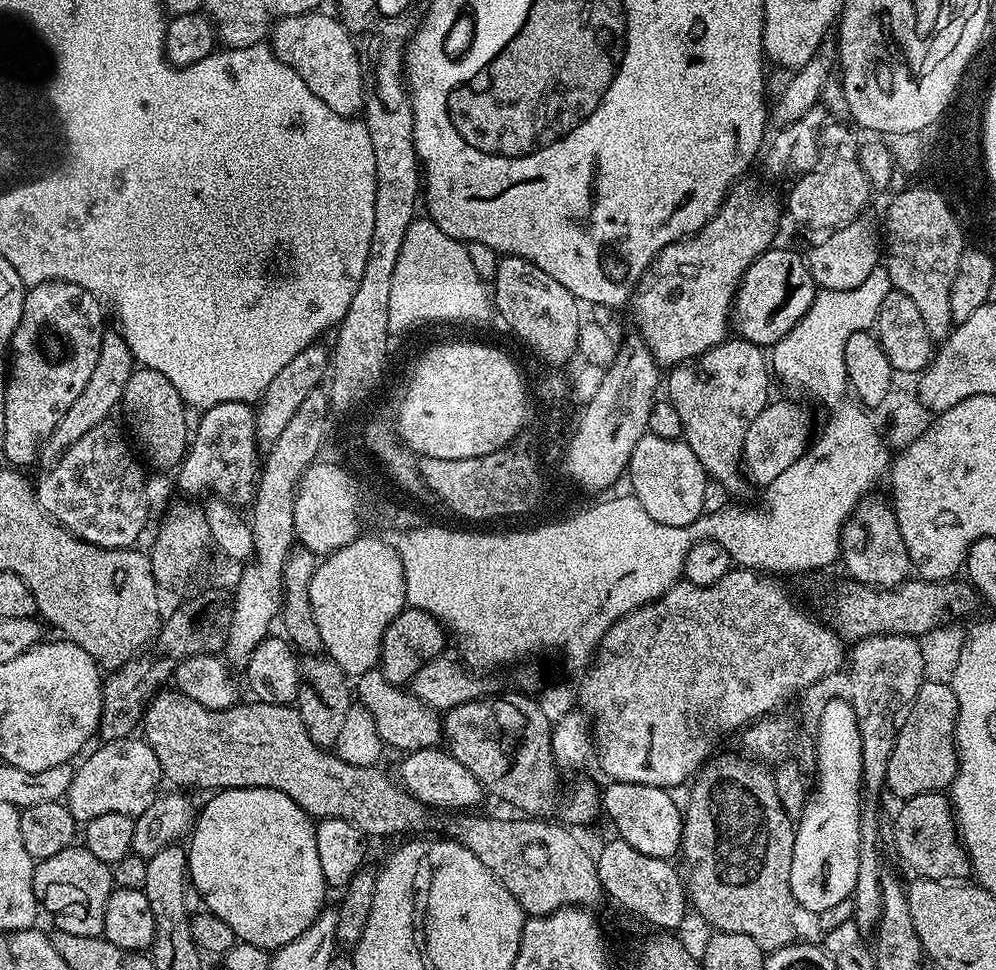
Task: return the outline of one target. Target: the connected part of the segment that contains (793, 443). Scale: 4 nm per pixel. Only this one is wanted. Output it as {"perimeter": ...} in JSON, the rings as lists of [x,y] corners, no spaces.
{"perimeter":[[[788,400],[770,402],[758,414],[758,418],[748,421],[746,438],[744,439],[743,467],[746,469],[746,476],[759,486],[767,486],[786,470],[786,466],[793,464],[801,456],[810,443],[812,432],[812,420],[804,408],[791,404]]]}

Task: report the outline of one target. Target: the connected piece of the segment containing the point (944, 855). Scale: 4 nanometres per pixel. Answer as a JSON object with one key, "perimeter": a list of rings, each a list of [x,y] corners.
{"perimeter":[[[927,792],[903,801],[894,812],[892,839],[894,851],[925,880],[960,882],[969,875],[970,861],[958,825],[954,819],[952,801],[944,792]]]}

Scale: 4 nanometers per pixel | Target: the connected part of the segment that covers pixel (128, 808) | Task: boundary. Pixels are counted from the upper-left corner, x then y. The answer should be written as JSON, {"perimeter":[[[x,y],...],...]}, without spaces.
{"perimeter":[[[143,738],[109,740],[99,746],[101,748],[97,752],[89,751],[75,765],[73,780],[66,795],[71,819],[87,822],[90,818],[98,818],[98,814],[111,812],[133,818],[140,816],[155,802],[161,791],[162,777],[154,750]]]}

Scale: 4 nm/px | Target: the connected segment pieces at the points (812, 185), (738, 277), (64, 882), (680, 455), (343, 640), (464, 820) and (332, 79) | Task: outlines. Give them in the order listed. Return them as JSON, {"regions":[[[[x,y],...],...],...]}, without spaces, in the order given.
{"regions":[[[[832,122],[822,128],[816,142],[818,159],[803,175],[793,181],[794,186],[788,196],[788,208],[786,204],[787,213],[789,210],[798,223],[814,230],[826,230],[824,232],[832,232],[859,217],[865,211],[863,209],[872,194],[871,185],[861,172],[858,140],[855,140],[848,129],[838,124],[841,123]]],[[[744,183],[732,185],[724,197],[724,203],[714,218],[702,226],[702,230],[663,248],[636,283],[630,309],[636,315],[636,324],[640,327],[639,339],[651,350],[652,357],[661,366],[686,364],[725,340],[730,332],[732,301],[736,299],[736,292],[740,289],[746,270],[763,252],[773,247],[775,240],[772,239],[780,224],[780,210],[782,214],[781,205],[779,208],[770,197],[760,196],[754,185]]],[[[68,844],[70,846],[60,849],[58,852],[45,855],[35,863],[32,872],[32,885],[34,886],[37,901],[52,914],[56,914],[54,922],[55,929],[62,933],[82,934],[83,936],[98,936],[104,931],[104,920],[106,902],[109,895],[114,891],[111,867],[98,860],[83,845]]],[[[645,433],[634,446],[626,476],[630,478],[632,495],[646,514],[669,528],[691,527],[705,511],[708,479],[704,467],[683,440],[658,438],[652,433]]],[[[364,534],[318,563],[311,576],[310,604],[320,642],[328,658],[355,678],[377,667],[386,626],[407,605],[399,551]]],[[[452,814],[448,817],[447,835],[458,841],[514,898],[520,903],[520,909],[529,917],[548,916],[560,908],[593,906],[602,900],[600,879],[596,873],[593,853],[584,849],[584,844],[563,823],[553,822],[548,818],[516,818],[520,820],[499,820],[496,816],[470,816],[474,814]]],[[[324,10],[282,18],[270,29],[270,47],[273,54],[286,62],[286,66],[294,69],[298,78],[302,78],[302,82],[306,82],[306,86],[310,86],[310,90],[314,90],[314,94],[318,94],[318,98],[322,98],[322,102],[326,102],[326,106],[334,110],[334,114],[345,118],[355,117],[364,106],[362,56],[358,48],[356,52],[356,44],[352,40],[355,40],[353,33],[347,32],[335,15],[327,16]]]]}

